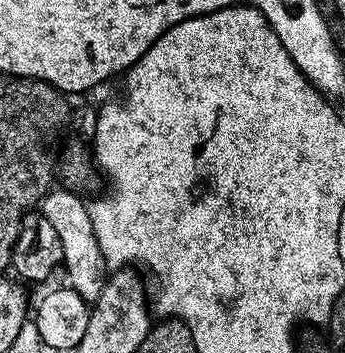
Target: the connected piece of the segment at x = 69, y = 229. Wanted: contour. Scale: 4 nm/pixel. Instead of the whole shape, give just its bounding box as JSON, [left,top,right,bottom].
[40,188,108,304]

